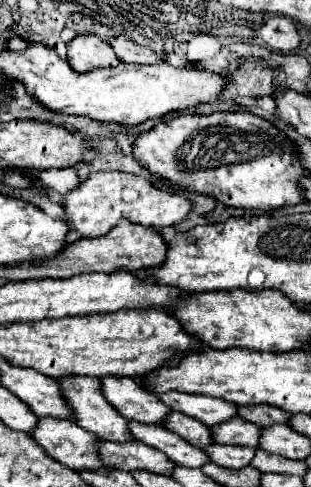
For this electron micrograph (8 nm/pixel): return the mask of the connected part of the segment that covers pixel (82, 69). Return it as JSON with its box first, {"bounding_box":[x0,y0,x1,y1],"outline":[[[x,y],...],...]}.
{"bounding_box":[67,35,115,73],"outline":[[[77,35],[67,49],[67,61],[77,73],[87,73],[97,67],[111,67],[115,61],[113,47],[97,35]]]}

